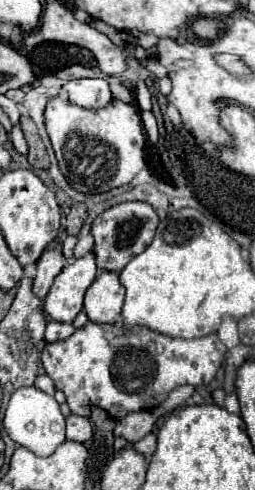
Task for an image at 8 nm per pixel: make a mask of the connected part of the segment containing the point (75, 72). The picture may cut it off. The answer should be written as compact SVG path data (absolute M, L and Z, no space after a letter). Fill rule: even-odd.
M72 65L60 69L53 73L53 75L64 81L80 78L107 78L108 76L103 74L98 67L85 67L82 65Z

